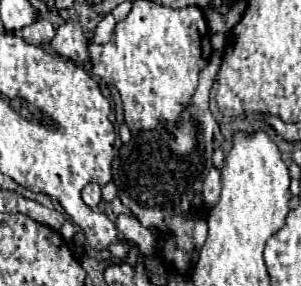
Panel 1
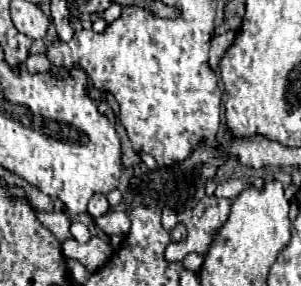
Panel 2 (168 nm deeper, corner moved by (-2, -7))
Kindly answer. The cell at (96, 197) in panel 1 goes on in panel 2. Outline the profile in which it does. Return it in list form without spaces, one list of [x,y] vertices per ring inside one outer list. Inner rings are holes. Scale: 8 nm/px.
[[[95,194],[91,200],[89,200],[89,208],[87,208],[87,212],[91,214],[91,216],[103,216],[105,212],[109,212],[109,202],[107,202],[107,198],[103,196],[103,194]]]

